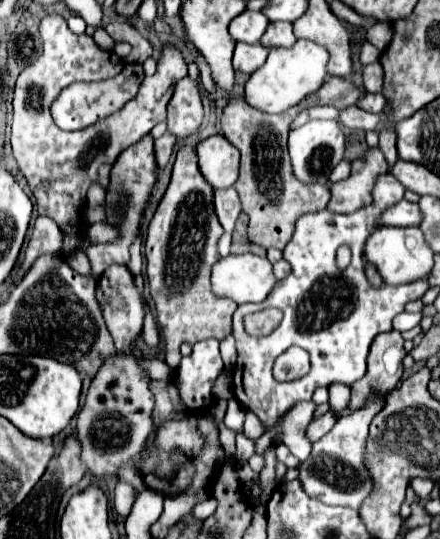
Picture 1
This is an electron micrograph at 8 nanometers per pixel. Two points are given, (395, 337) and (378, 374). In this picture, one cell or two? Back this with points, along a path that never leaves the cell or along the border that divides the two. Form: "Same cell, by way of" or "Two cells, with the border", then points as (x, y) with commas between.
Same cell, by way of (373, 357)

